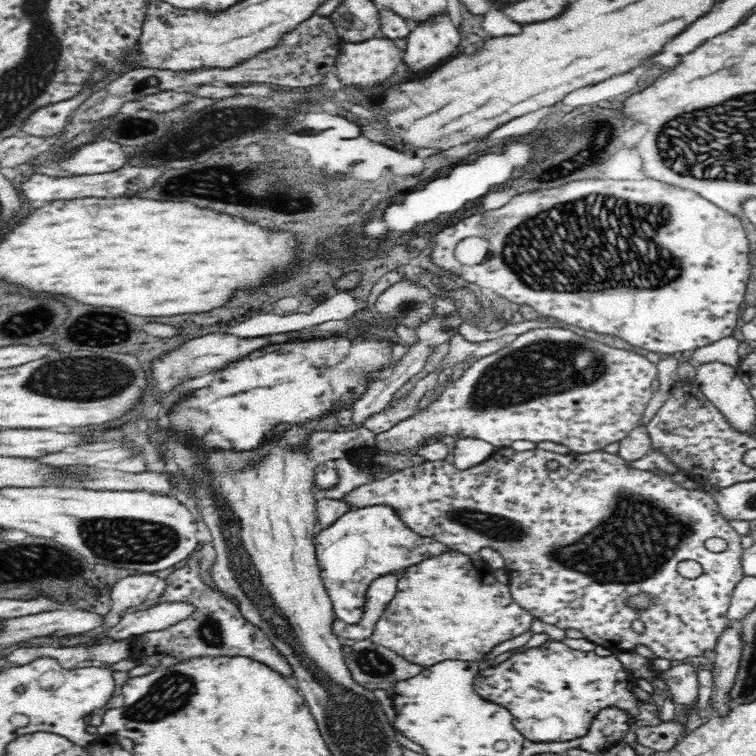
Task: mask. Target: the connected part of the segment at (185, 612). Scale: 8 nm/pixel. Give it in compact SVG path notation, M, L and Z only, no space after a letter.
M166 602L156 608L150 607L148 610L124 615L116 626L103 635L129 640L132 636L138 636L150 630L162 630L166 626L172 626L174 622L180 622L182 618L192 615L194 610L192 606L182 602L174 602L174 604Z

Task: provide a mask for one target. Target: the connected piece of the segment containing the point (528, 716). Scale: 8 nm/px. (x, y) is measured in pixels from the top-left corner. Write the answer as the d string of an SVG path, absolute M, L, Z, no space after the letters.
M548 639L537 647L515 652L501 663L491 662L480 667L474 680L474 690L486 701L506 707L513 718L514 729L525 739L537 743L559 743L586 736L592 720L606 706L617 706L627 710L630 714L630 723L634 721L638 709L636 709L637 697L632 693L633 682L633 677L618 661L616 655L598 656L594 651L574 650L562 641Z

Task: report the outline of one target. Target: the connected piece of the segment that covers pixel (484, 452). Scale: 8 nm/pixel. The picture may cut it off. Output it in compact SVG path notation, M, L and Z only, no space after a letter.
M460 437L455 442L452 464L460 470L469 469L484 462L486 458L490 458L495 449L494 445L486 441L470 437Z

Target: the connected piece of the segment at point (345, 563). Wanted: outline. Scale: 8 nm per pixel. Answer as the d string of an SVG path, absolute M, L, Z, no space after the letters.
M374 505L348 511L315 535L320 575L339 624L358 624L365 610L366 590L378 576L408 569L449 549L434 538L423 538L406 527L390 506Z

